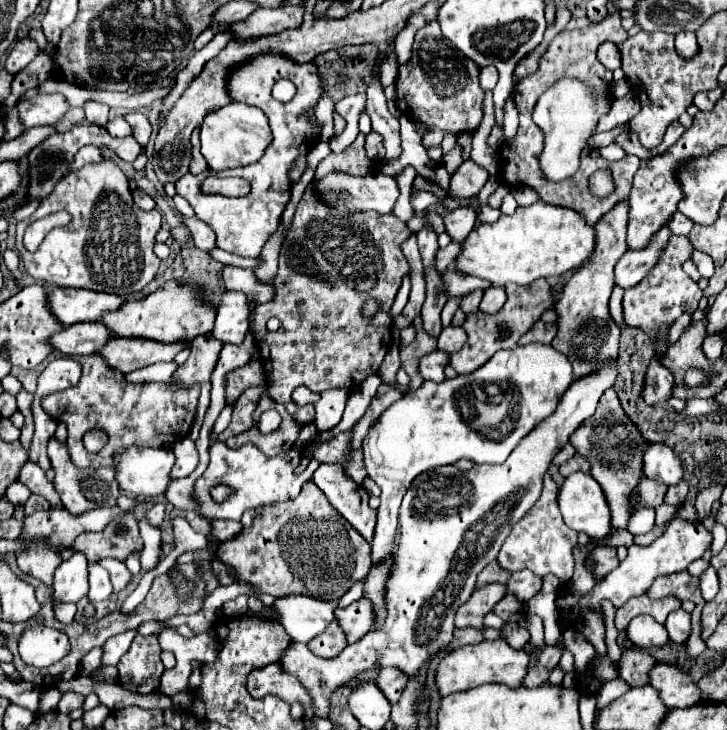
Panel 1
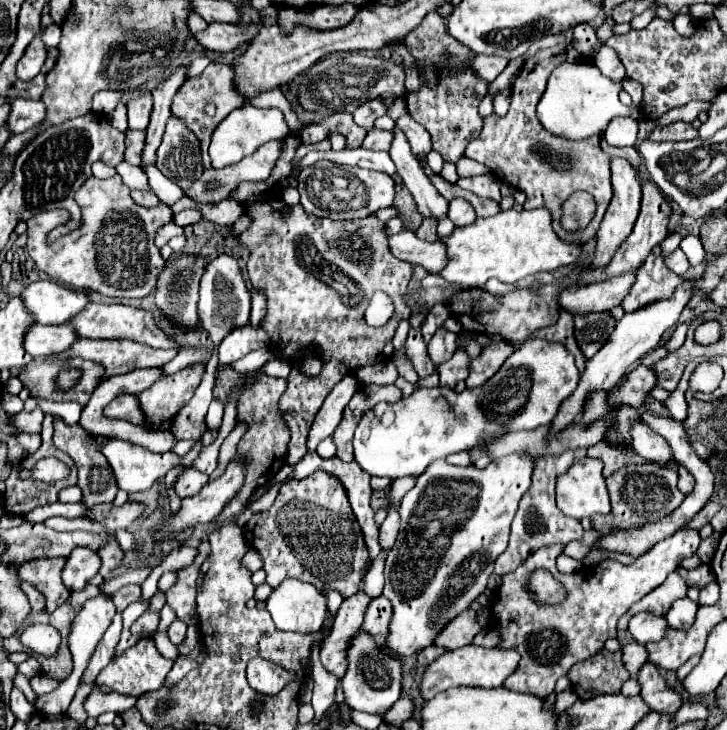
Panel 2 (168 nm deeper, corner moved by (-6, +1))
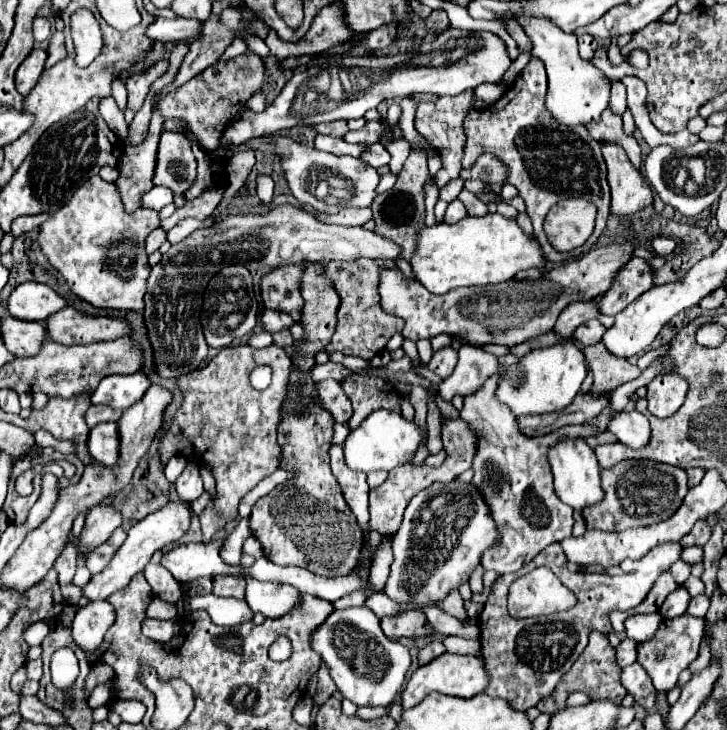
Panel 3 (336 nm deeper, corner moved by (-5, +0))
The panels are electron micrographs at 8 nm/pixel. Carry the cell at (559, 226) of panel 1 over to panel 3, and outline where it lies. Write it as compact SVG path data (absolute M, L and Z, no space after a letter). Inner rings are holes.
M487 214L487 216L465 216L457 224L435 224L435 226L423 226L417 232L415 242L415 254L411 258L411 270L413 278L423 284L433 294L445 294L455 288L463 286L487 286L487 284L499 284L505 280L511 280L517 272L529 270L529 268L541 268L545 264L541 246L535 240L529 240L523 230L517 226L515 220L507 220L501 214Z

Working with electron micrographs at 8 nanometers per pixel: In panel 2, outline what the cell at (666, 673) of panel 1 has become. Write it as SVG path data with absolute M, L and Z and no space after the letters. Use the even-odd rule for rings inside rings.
M646 663L640 673L638 681L642 685L642 697L648 703L650 709L658 713L676 713L682 705L682 695L676 693L672 687L668 687L666 679L660 675L658 667L654 663Z

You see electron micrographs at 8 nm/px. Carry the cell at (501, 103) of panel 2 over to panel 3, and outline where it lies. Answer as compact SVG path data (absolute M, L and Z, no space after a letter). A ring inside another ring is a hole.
M481 84L473 90L473 100L483 100L485 104L493 104L497 96L503 96L505 88L501 84Z

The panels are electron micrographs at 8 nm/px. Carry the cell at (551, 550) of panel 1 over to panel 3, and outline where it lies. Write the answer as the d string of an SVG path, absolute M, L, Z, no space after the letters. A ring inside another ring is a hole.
M491 376L483 388L479 388L475 394L465 396L465 406L461 410L461 418L469 424L469 428L477 436L477 452L471 464L475 488L483 492L483 500L487 500L487 506L491 508L491 518L495 520L495 526L499 528L499 542L487 552L483 552L483 568L495 570L499 576L517 572L525 564L529 564L543 548L547 548L553 542L559 542L567 536L571 536L573 528L573 510L563 504L553 490L551 480L551 466L547 462L547 448L553 446L559 436L561 438L585 438L585 434L599 434L599 428L593 424L581 424L581 426L565 426L561 430L555 430L547 436L539 438L525 438L517 430L513 412L499 404L495 396L497 380Z

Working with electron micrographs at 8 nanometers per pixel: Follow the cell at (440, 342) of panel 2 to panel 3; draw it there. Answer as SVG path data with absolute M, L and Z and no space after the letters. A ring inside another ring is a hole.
M443 348L443 350L437 350L431 358L431 362L427 364L429 370L433 370L437 376L441 378L449 378L453 368L457 364L457 352L453 348Z

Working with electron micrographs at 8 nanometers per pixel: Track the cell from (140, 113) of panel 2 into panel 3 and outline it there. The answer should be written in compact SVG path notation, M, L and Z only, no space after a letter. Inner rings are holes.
M159 60L159 62L155 62L153 66L137 72L137 74L131 74L131 76L127 78L127 82L125 82L125 84L127 84L127 90L129 90L129 102L127 102L127 106L129 106L133 112L137 112L137 110L141 108L141 104L143 104L147 92L149 92L149 86L151 86L159 76L165 74L167 66L169 66L167 60Z

